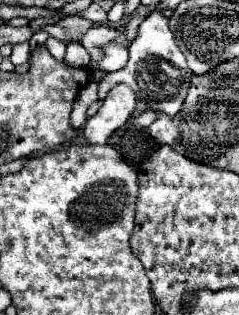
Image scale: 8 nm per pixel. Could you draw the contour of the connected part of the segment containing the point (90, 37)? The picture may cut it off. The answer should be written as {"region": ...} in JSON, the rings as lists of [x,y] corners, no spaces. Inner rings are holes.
{"region":[[[91,26],[81,38],[79,44],[83,44],[87,50],[89,48],[103,48],[115,38],[115,30],[109,30],[105,26]]]}

